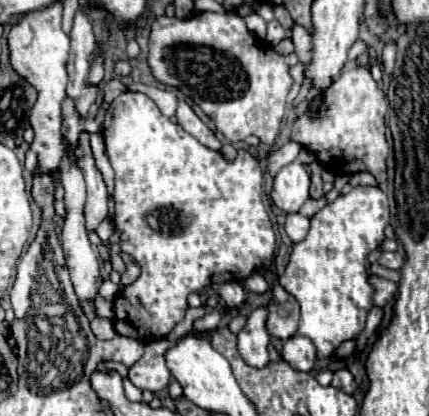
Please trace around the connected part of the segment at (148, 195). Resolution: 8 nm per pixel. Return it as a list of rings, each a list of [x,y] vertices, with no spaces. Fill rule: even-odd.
[[[125,91],[121,93],[107,109],[105,113],[105,121],[103,121],[103,139],[105,139],[105,149],[107,149],[107,157],[109,163],[113,165],[115,171],[115,231],[119,231],[119,247],[123,253],[127,253],[129,257],[133,257],[141,269],[149,269],[143,271],[143,275],[137,279],[137,283],[125,287],[117,299],[115,299],[115,331],[119,335],[127,335],[127,337],[137,337],[143,343],[155,341],[155,339],[163,339],[179,321],[183,321],[185,311],[187,311],[187,295],[189,293],[197,293],[203,287],[209,287],[213,283],[225,283],[225,281],[243,281],[247,279],[255,269],[259,269],[261,265],[269,265],[271,257],[275,253],[275,233],[273,233],[273,225],[269,221],[267,209],[261,198],[263,196],[263,171],[259,161],[245,149],[241,149],[237,153],[235,161],[227,161],[219,151],[211,151],[207,147],[203,147],[195,137],[191,137],[189,133],[183,131],[181,125],[171,123],[159,109],[157,105],[143,93],[133,93],[133,91]]]

